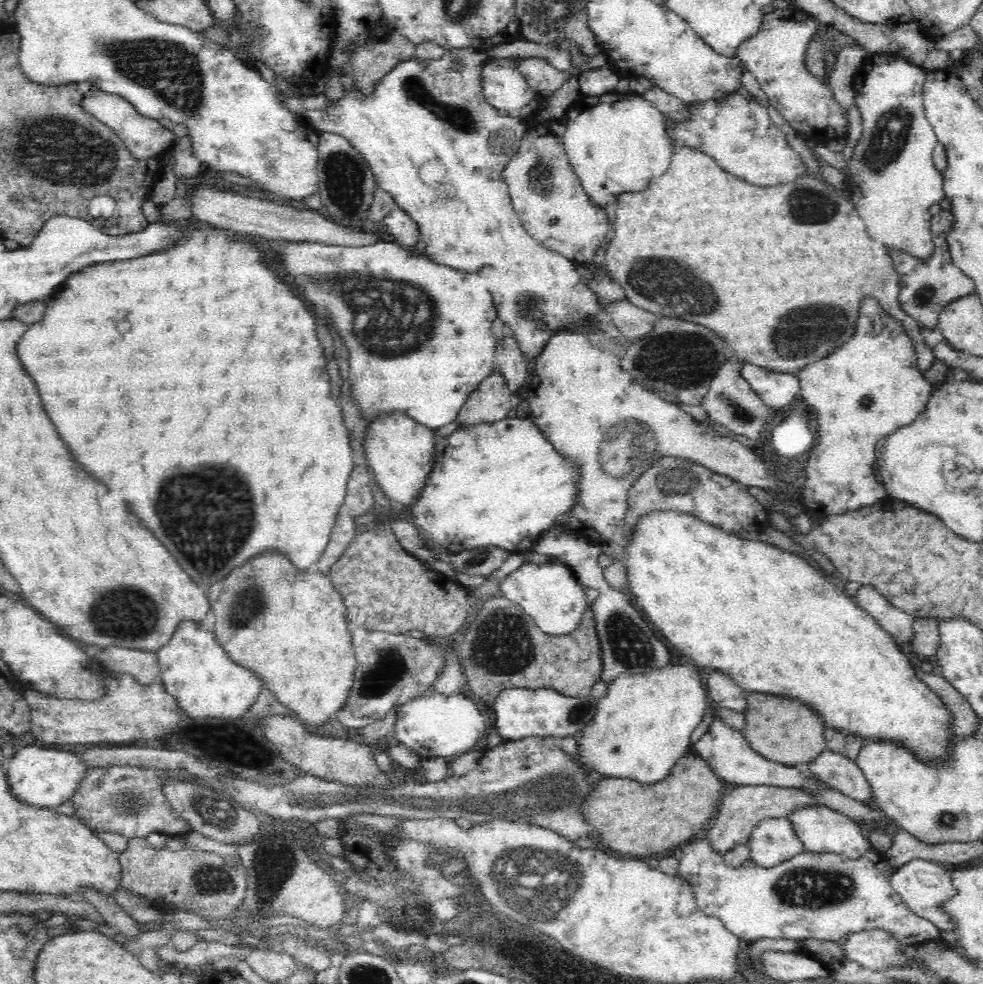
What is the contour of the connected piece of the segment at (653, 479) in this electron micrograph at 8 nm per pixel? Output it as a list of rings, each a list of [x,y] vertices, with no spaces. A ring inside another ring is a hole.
[[[664,456],[656,460],[654,466],[638,477],[634,487],[629,490],[627,503],[623,532],[629,540],[632,540],[634,524],[638,522],[638,518],[652,511],[687,512],[726,532],[739,534],[751,528],[751,524],[756,520],[756,510],[761,506],[750,494],[748,486],[728,476],[716,474],[709,468],[694,464],[691,460],[672,456]]]

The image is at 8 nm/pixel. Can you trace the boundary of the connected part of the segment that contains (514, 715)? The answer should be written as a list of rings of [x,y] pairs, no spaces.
[[[510,688],[500,692],[494,702],[494,724],[503,740],[518,740],[527,736],[561,737],[578,735],[594,720],[598,700],[592,697],[563,696],[552,688]]]

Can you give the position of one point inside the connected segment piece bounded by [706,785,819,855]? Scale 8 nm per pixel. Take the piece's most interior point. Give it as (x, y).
(741, 808)

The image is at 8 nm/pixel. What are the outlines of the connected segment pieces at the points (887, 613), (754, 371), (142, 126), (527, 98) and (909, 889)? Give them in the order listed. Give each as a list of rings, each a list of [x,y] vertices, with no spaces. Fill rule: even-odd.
[[[861,585],[856,593],[856,603],[878,624],[892,635],[901,646],[913,640],[913,622],[915,617],[906,611],[896,608],[885,596],[882,596],[873,586]]]
[[[746,362],[740,366],[740,373],[769,408],[789,408],[801,390],[794,373],[774,372]]]
[[[89,90],[83,94],[82,108],[97,118],[102,124],[109,126],[124,141],[128,150],[136,160],[156,159],[172,148],[174,132],[164,127],[158,119],[148,118],[138,113],[136,107],[120,95],[110,94],[102,90]]]
[[[490,59],[482,68],[482,95],[496,110],[506,110],[510,116],[521,116],[529,120],[539,112],[543,101],[531,89],[526,77],[507,59]]]
[[[916,858],[891,871],[892,888],[902,897],[907,907],[918,916],[924,917],[939,928],[939,931],[953,931],[955,927],[949,916],[943,912],[942,903],[950,900],[956,889],[953,885],[953,875],[943,864]]]

